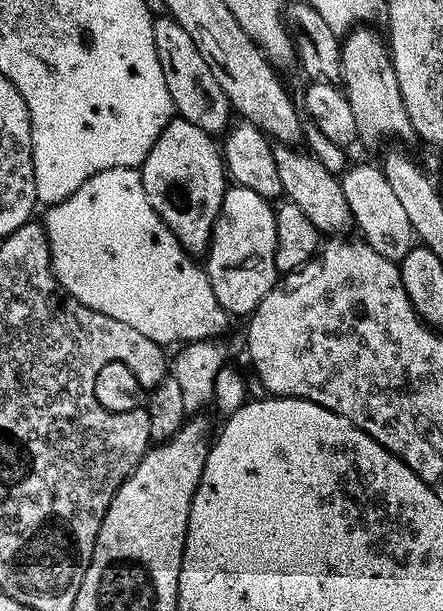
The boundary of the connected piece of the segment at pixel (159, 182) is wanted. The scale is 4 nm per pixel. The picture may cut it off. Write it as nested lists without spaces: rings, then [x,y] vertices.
[[[179,116],[173,117],[158,136],[154,148],[150,148],[143,166],[139,167],[154,212],[158,212],[182,248],[193,256],[207,251],[226,189],[222,150],[212,142],[215,142],[213,135],[198,128],[198,124],[190,124],[190,120]]]

